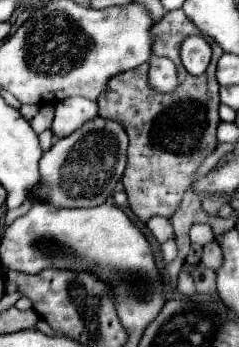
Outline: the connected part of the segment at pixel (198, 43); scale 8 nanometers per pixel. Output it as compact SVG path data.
M187 37L181 45L181 61L191 75L205 73L211 61L211 47L203 37Z

